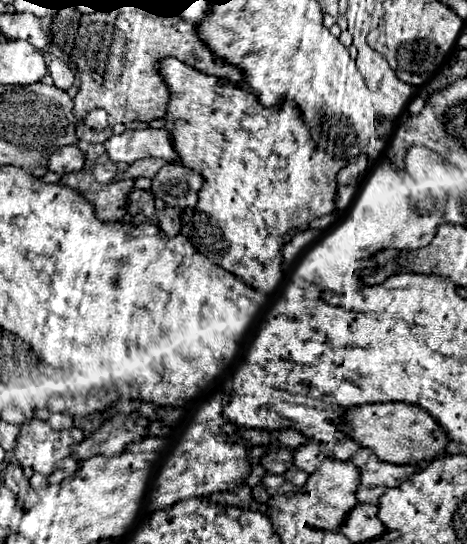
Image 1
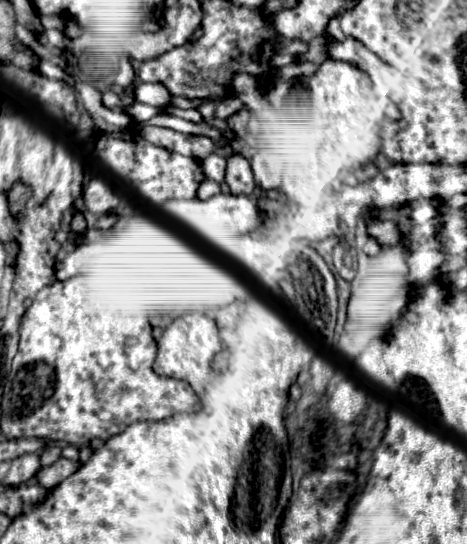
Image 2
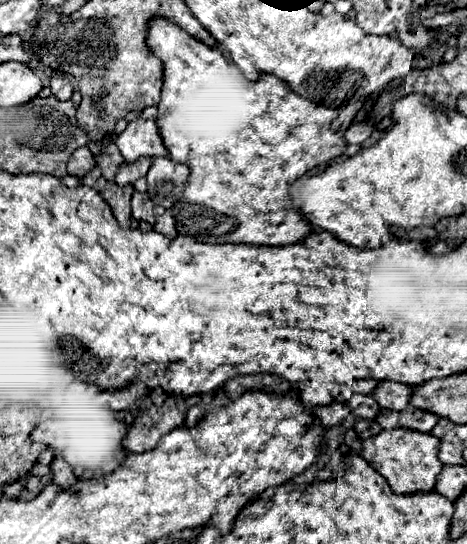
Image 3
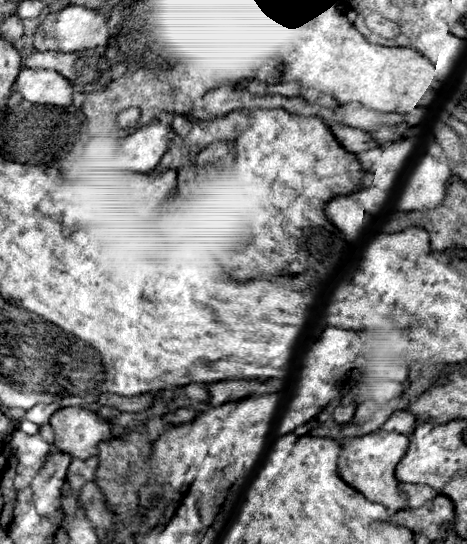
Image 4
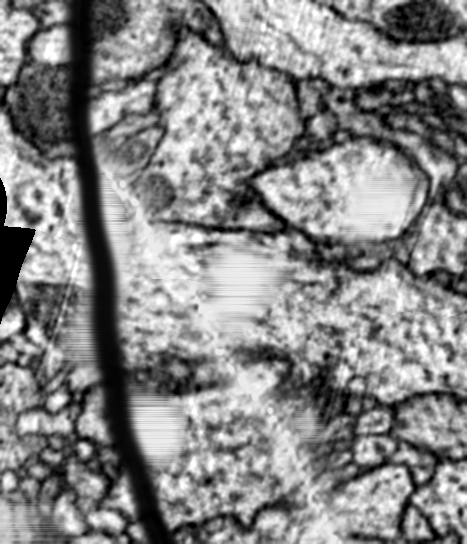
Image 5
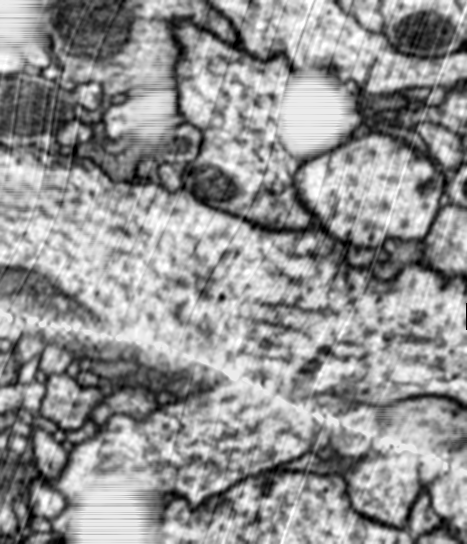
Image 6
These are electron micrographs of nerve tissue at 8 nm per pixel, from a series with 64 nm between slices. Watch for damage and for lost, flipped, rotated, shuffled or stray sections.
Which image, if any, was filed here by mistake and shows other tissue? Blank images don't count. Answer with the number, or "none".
2

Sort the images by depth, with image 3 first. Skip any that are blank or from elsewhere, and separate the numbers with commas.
3, 1, 6, 5, 4

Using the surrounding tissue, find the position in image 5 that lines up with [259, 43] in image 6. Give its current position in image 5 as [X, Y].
[236, 39]

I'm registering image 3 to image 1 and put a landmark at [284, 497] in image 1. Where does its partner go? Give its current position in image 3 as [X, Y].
[382, 437]

